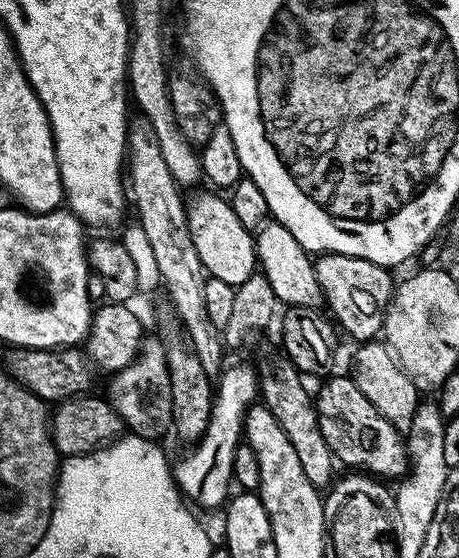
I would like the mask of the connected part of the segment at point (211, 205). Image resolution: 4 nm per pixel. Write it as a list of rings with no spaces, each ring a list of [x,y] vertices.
[[[198,196],[191,202],[190,208],[188,204],[185,214],[186,225],[190,228],[190,237],[196,246],[196,254],[200,254],[202,267],[206,269],[213,279],[237,286],[248,282],[248,278],[255,275],[256,240],[252,235],[251,229],[245,228],[240,222],[240,218],[236,218],[233,203],[226,201],[225,204],[218,196]]]

